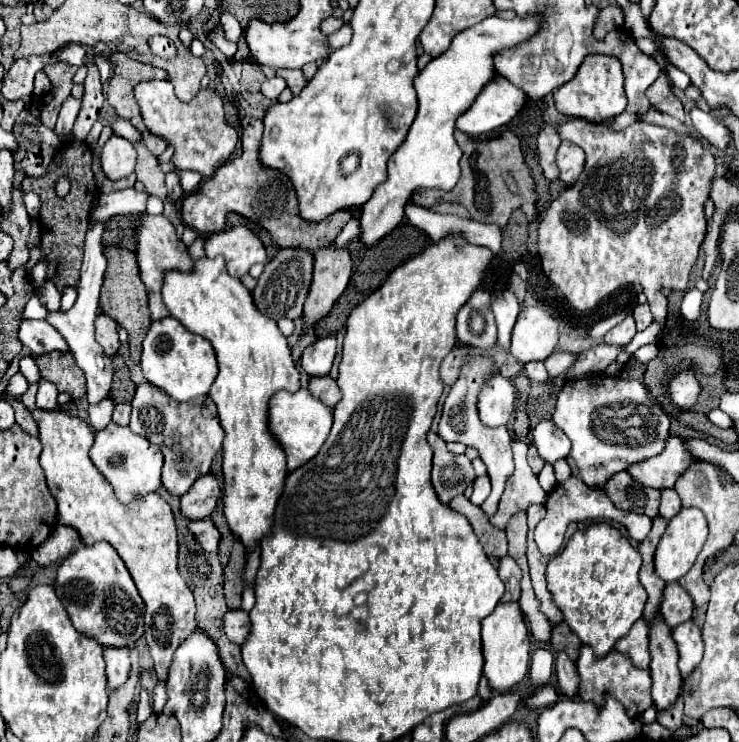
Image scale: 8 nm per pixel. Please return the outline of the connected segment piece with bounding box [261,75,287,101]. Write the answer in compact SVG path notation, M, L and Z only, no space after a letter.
M269 77L265 83L263 83L263 87L261 87L261 91L263 91L263 95L265 97L269 97L269 99L277 99L279 97L279 93L285 89L287 85L285 85L285 81L283 81L283 77Z

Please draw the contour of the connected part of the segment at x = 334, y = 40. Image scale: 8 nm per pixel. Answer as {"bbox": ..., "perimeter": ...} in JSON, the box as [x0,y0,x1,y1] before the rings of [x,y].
{"bbox":[329,25,353,49],"perimeter":[[[345,25],[345,27],[341,27],[339,31],[335,31],[333,35],[329,35],[329,45],[331,45],[331,49],[337,49],[337,47],[347,45],[347,43],[351,41],[351,35],[353,35],[351,25]]]}

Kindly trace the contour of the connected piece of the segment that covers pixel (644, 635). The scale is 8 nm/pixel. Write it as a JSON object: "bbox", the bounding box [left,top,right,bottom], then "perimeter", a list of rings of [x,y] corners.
{"bbox":[615,619,651,669],"perimeter":[[[639,619],[627,635],[623,635],[617,643],[615,649],[631,657],[633,665],[639,669],[649,669],[651,655],[649,655],[649,625],[647,621]]]}

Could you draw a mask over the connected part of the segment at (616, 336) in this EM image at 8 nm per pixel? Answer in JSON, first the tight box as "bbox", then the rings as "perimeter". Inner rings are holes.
{"bbox":[605,315,637,345],"perimeter":[[[629,315],[623,323],[615,325],[611,331],[607,331],[605,335],[605,343],[615,343],[615,345],[627,345],[633,337],[635,337],[637,329],[635,329],[635,321]]]}

